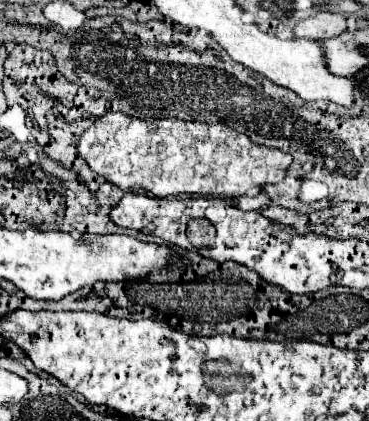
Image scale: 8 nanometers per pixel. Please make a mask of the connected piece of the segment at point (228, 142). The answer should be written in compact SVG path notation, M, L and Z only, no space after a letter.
M112 113L98 117L80 137L80 155L88 161L90 169L118 185L124 191L144 189L154 197L178 197L178 195L202 195L202 197L240 197L254 187L268 183L280 183L292 165L292 155L280 149L258 145L244 133L224 123L198 123L184 119L138 119L126 113Z

